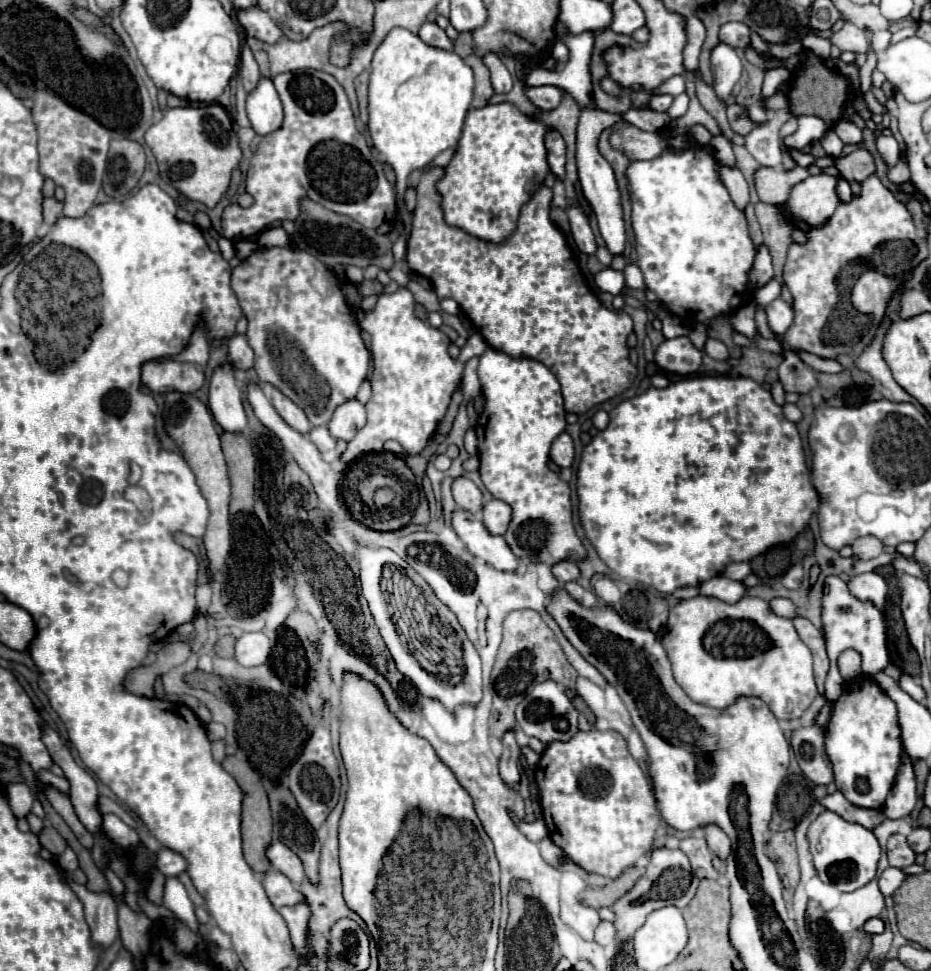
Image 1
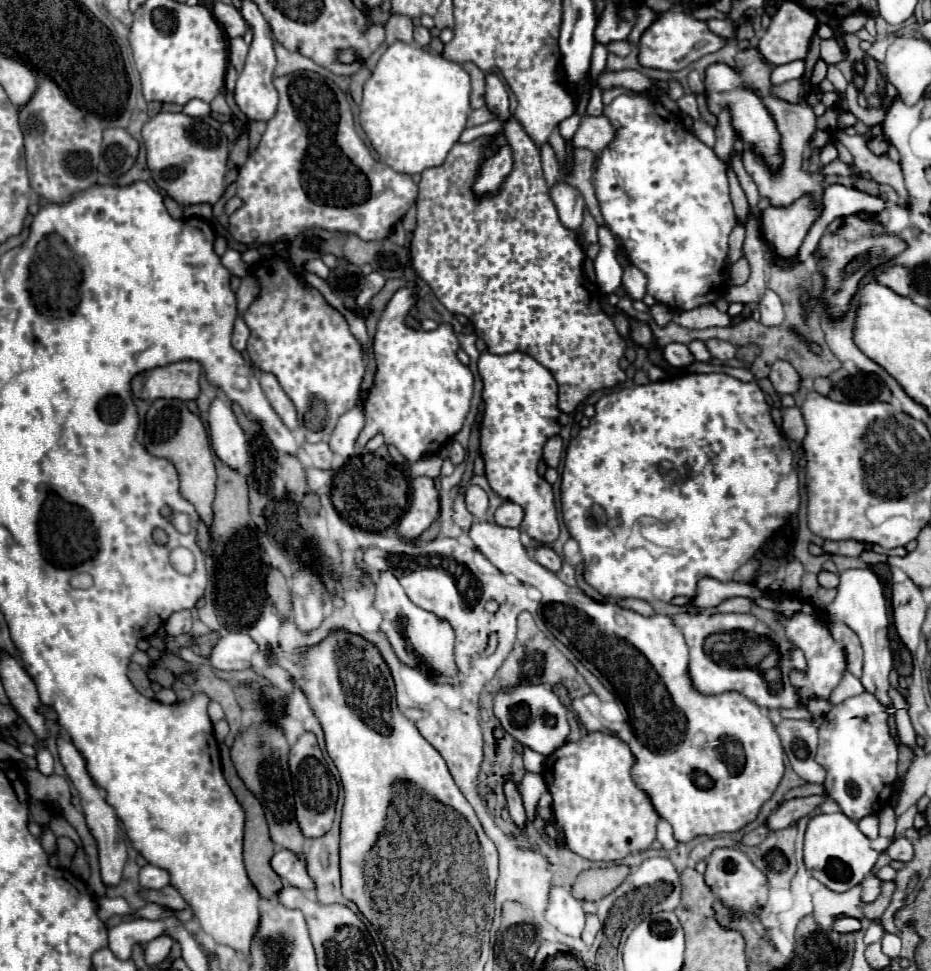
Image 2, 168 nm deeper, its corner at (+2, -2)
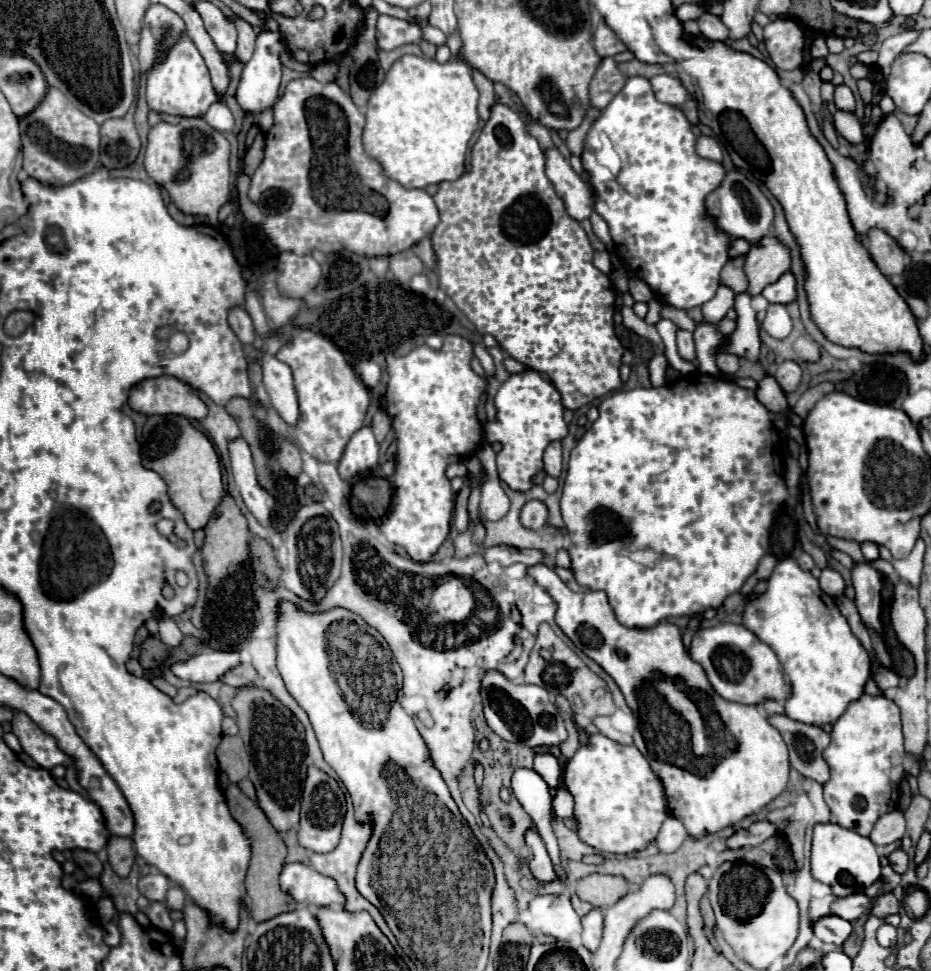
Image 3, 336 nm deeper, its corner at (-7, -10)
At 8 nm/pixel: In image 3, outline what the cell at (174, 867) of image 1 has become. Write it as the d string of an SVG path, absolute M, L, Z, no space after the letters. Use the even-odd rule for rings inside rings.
M152 872L152 874L146 874L140 878L138 888L140 888L140 894L144 894L148 900L164 902L166 892L168 892L168 878L160 872Z

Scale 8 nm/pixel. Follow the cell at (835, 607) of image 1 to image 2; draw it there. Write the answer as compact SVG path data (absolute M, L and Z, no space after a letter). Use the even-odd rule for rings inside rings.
M827 570L817 572L817 580L819 580L819 586L823 586L823 588L837 588L837 584L839 584L839 576L833 572L827 572Z

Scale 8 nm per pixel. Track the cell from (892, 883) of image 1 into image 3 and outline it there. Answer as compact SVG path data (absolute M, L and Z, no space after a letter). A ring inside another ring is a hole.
M854 894L854 896L846 896L846 898L836 898L832 904L832 914L854 922L858 918L862 918L872 906L872 900L866 894Z

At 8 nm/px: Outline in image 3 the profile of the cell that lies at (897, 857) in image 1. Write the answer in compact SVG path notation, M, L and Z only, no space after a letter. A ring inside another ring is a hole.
M892 810L886 816L882 816L882 820L878 820L878 824L874 824L874 830L870 832L870 840L876 846L884 846L884 844L892 844L896 840L900 840L906 834L906 820L904 814L900 810Z

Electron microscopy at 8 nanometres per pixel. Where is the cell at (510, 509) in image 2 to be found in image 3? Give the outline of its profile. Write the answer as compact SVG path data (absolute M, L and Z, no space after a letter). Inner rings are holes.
M530 500L520 512L520 522L528 530L540 530L546 524L546 516L548 516L548 512L546 512L544 502Z

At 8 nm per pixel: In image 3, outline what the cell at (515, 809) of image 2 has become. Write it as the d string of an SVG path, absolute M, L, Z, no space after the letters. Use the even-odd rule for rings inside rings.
M528 828L524 834L526 840L526 850L528 850L528 860L530 860L530 870L538 880L554 880L554 864L548 856L548 850L542 842L542 838L538 836L538 832L534 828Z

